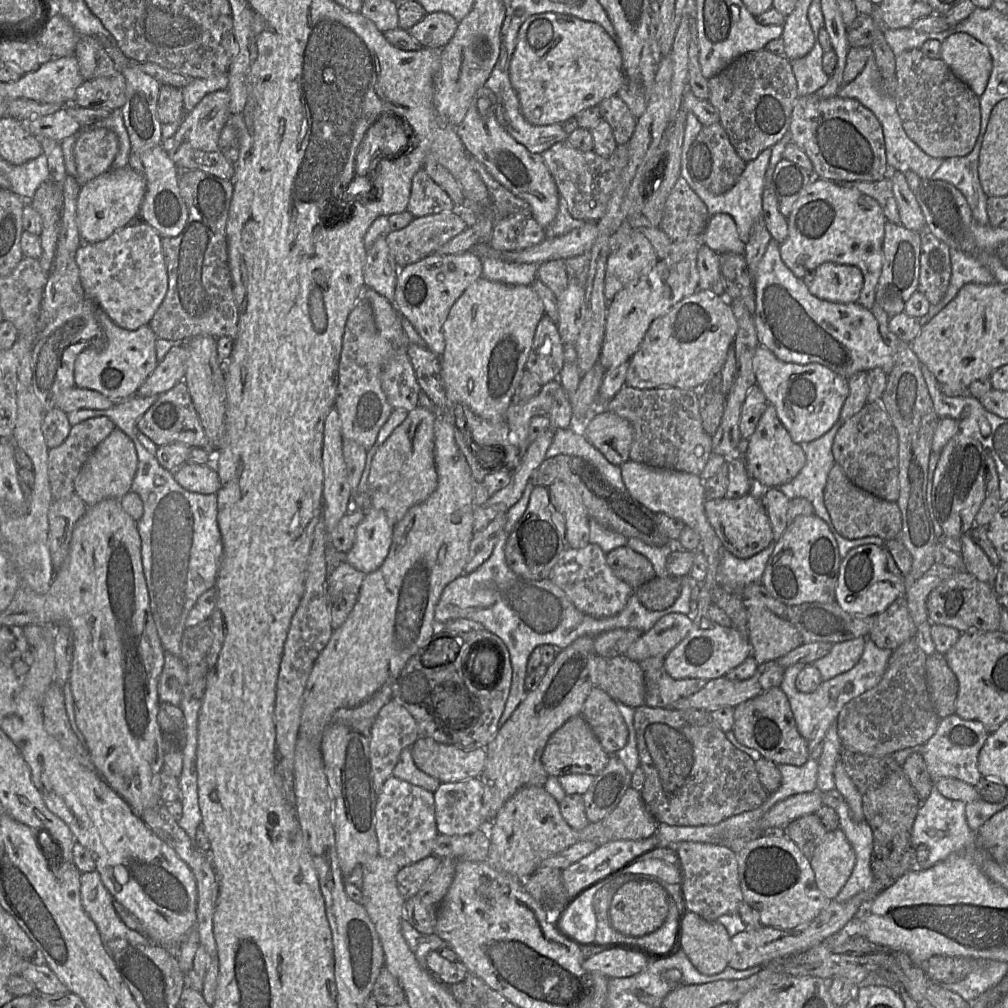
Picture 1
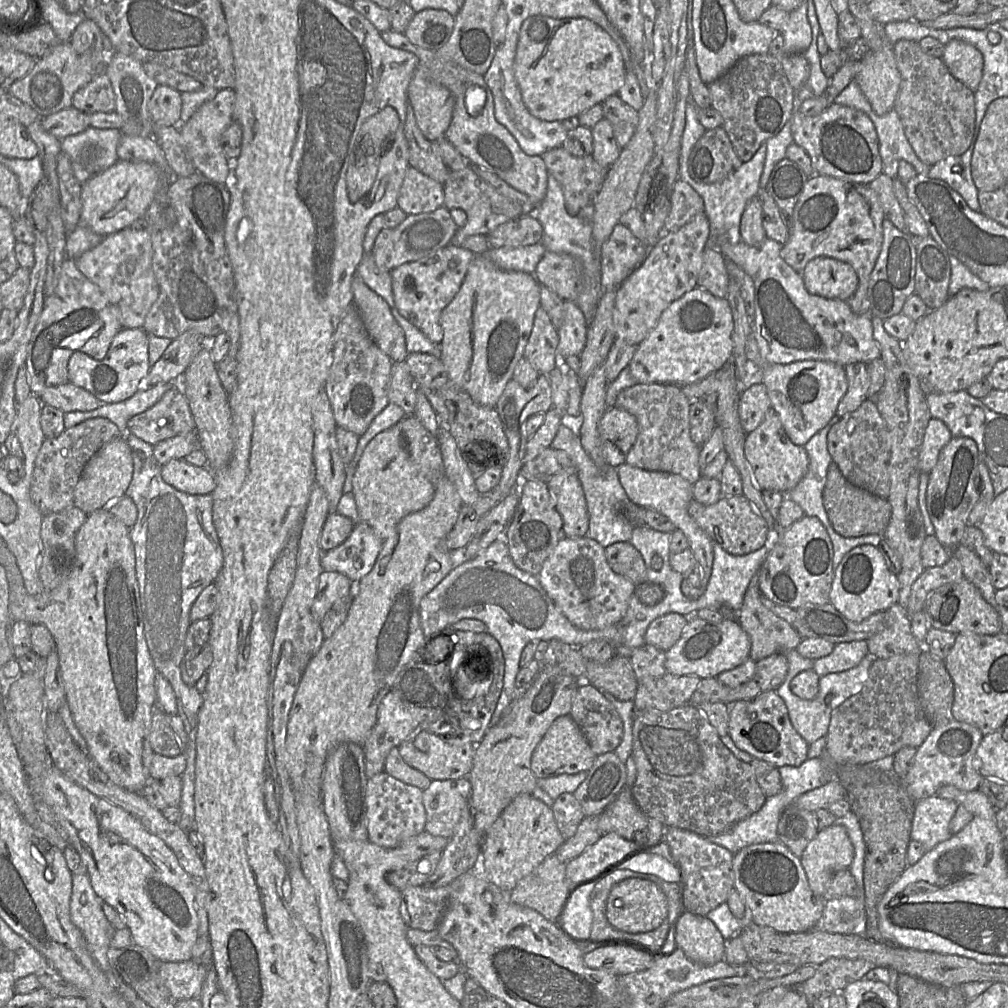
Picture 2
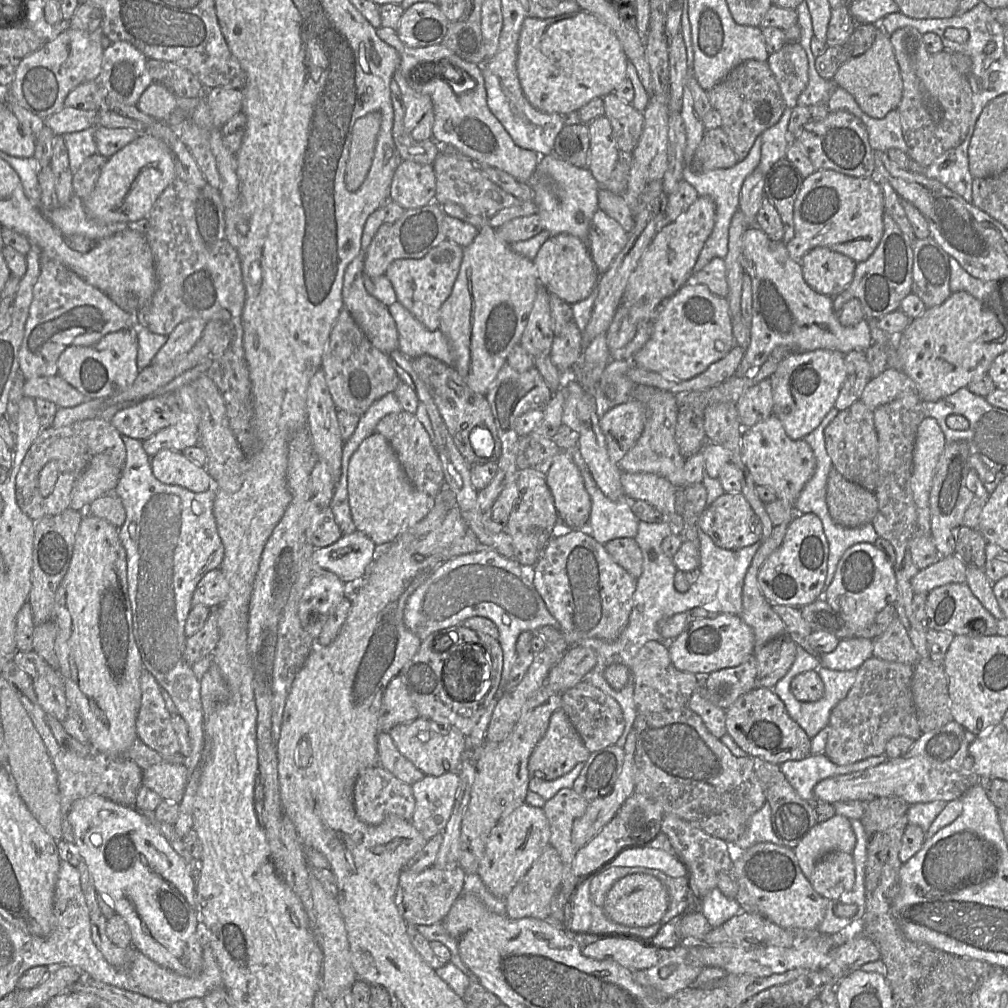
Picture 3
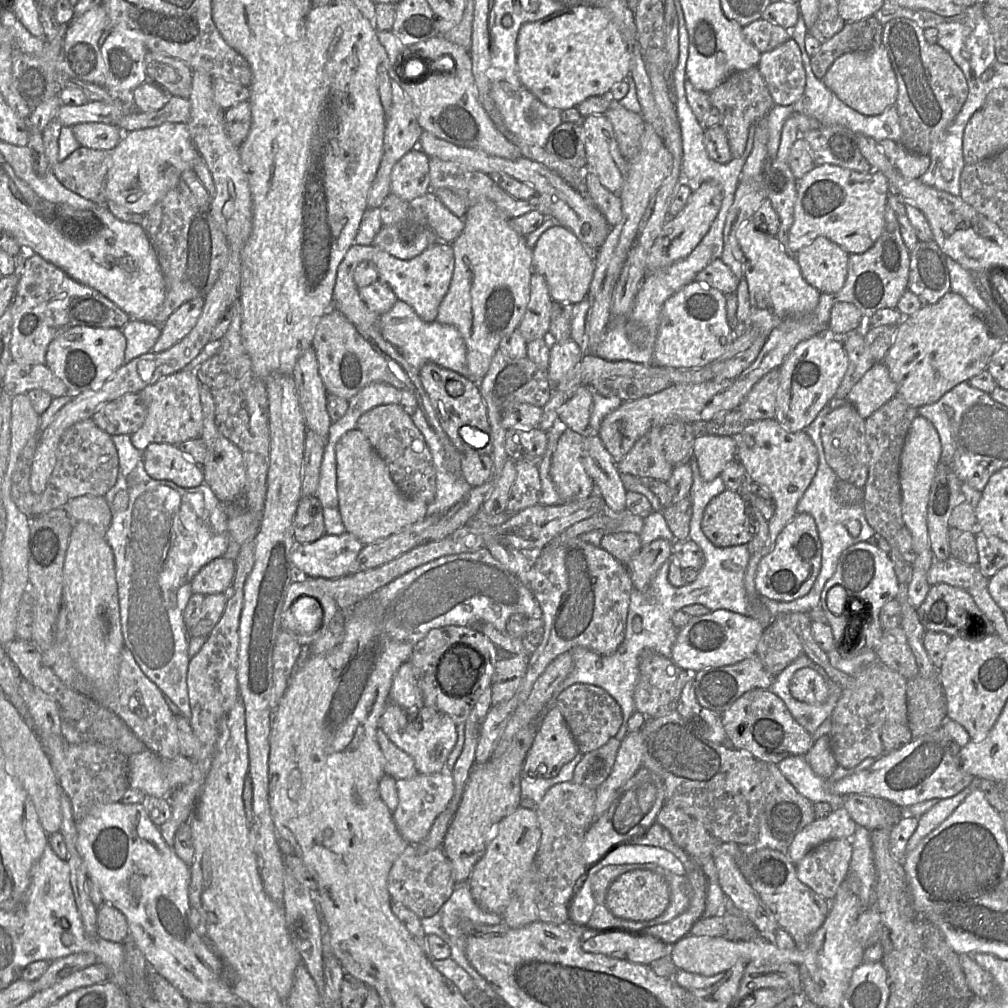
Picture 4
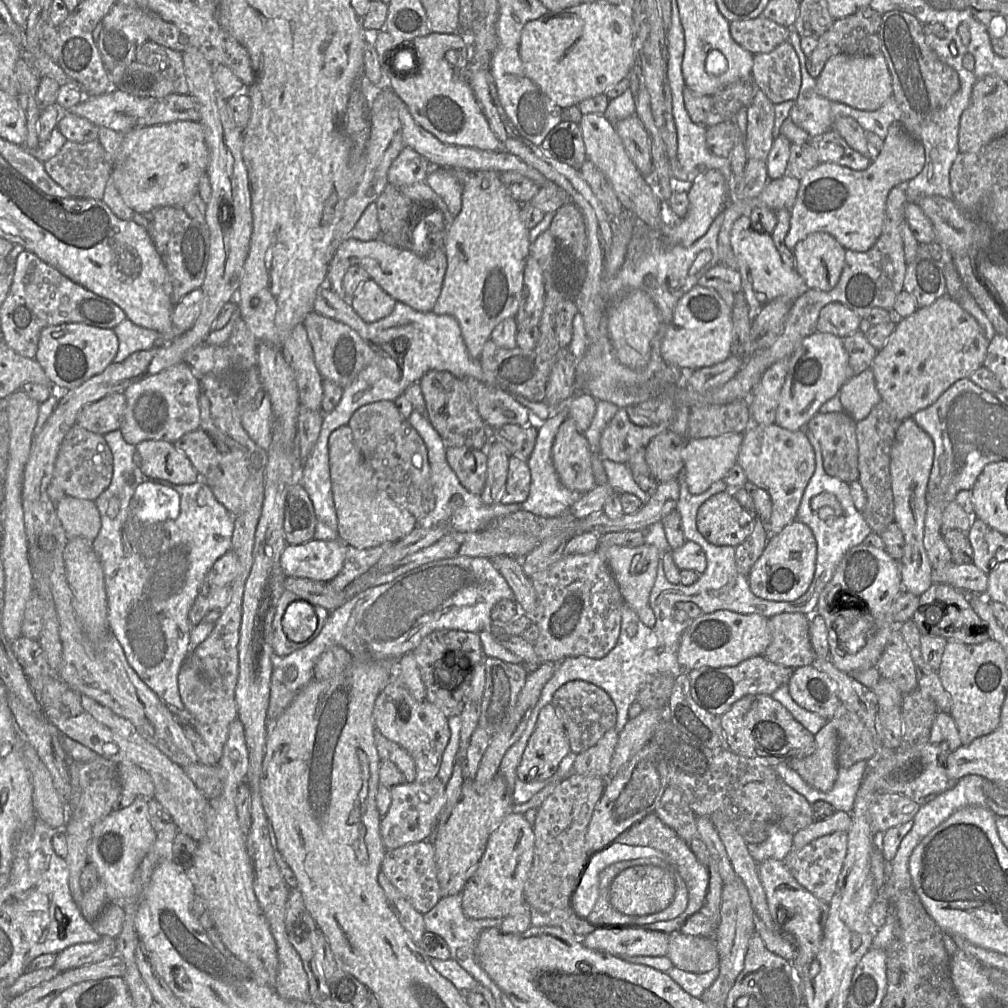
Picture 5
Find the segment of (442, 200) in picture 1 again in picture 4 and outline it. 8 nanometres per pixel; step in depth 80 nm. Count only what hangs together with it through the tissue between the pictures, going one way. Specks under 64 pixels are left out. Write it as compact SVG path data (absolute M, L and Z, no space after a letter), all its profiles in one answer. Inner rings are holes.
M420 149L407 152L394 166L390 175L390 193L410 203L431 190L430 158Z

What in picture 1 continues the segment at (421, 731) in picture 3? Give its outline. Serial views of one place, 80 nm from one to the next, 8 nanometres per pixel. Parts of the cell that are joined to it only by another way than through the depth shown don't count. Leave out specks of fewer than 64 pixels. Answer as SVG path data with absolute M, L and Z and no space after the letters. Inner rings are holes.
M423 736L410 751L417 767L441 783L479 778L487 758L485 748L464 749Z

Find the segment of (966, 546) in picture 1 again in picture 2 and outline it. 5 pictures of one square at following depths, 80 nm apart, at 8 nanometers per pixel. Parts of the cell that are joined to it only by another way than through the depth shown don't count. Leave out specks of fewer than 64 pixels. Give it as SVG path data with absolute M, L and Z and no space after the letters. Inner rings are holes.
M963 545L954 548L953 555L959 559L962 565L964 578L980 591L989 604L996 606L996 590L991 581L989 568L983 564L973 551Z

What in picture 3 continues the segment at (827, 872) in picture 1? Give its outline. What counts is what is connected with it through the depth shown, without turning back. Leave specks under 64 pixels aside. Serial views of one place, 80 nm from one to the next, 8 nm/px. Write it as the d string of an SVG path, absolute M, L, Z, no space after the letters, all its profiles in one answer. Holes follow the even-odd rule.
M835 814L825 822L817 822L793 848L798 864L807 879L815 864L833 851L851 853L856 837L851 822L845 816Z

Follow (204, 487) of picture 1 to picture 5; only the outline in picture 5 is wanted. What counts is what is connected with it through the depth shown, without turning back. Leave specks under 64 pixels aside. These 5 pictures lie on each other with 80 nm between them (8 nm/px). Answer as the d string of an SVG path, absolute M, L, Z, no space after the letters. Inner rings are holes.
M146 440L136 445L140 458L139 467L144 475L166 480L175 485L195 483L199 474L189 458L173 443L162 440Z

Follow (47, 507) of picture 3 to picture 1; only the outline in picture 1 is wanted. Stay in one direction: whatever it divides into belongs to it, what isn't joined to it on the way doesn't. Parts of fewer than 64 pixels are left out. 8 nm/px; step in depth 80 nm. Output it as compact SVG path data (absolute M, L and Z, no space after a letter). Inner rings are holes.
M106 416L86 419L72 426L66 440L48 452L48 479L53 501L69 497L74 492L75 479L93 450L117 428Z

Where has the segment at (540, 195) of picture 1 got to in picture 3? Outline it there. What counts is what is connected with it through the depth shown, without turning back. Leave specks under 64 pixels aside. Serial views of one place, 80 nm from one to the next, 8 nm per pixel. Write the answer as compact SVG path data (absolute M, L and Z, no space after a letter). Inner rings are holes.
M454 54L449 56L458 63L452 66L460 69L466 91L457 93L442 80L428 80L423 73L422 86L412 81L412 87L419 93L430 96L434 108L433 138L438 144L454 147L479 167L493 167L505 171L516 180L528 183L537 169L540 156L517 146L501 123L495 118L487 104L487 91L482 76L482 66L467 62Z

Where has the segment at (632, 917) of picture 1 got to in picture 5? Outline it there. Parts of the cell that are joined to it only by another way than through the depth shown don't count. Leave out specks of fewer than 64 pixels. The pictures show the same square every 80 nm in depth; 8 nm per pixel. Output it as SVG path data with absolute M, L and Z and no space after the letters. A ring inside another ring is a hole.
M640 865L621 872L613 881L610 903L619 912L630 916L645 916L660 912L668 907L676 891L674 874L668 867Z

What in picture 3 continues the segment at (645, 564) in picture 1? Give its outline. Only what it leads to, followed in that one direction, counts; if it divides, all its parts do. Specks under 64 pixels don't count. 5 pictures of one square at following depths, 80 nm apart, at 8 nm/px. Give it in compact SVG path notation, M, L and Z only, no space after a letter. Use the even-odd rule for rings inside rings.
M616 538L604 544L611 558L636 580L643 572L642 552L634 538Z

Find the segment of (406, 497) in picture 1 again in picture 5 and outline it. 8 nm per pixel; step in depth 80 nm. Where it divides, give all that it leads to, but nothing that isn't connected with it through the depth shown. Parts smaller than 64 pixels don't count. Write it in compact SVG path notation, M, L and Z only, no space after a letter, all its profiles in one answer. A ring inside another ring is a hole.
M347 425L338 427L330 434L328 456L339 540L358 549L368 549L395 543L419 526L418 520L381 488L380 481L363 457Z

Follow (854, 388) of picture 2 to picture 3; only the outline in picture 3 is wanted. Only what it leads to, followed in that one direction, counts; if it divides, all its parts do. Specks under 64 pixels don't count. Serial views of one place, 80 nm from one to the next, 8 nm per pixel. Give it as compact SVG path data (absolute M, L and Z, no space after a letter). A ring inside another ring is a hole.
M853 350L845 355L847 376L839 392L835 407L842 411L860 400L864 388L871 380L871 366L866 352Z

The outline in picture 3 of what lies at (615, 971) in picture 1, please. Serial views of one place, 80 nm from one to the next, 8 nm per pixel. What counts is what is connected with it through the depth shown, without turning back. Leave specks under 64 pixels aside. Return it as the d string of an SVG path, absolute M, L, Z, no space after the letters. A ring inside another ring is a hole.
M600 938L596 942L581 950L585 957L615 962L631 971L646 970L657 964L661 957L661 951L651 943L643 945L639 942L621 938Z

